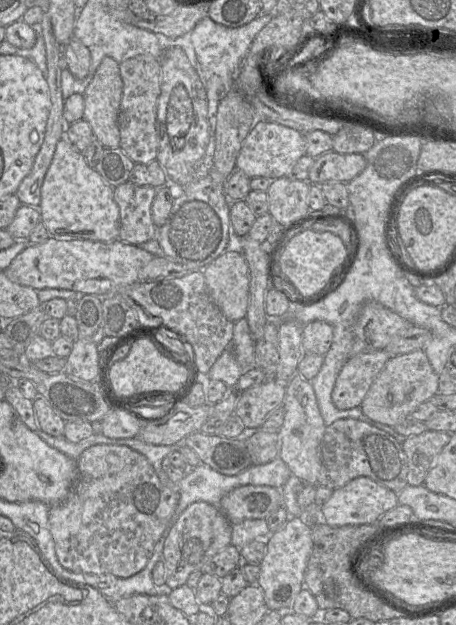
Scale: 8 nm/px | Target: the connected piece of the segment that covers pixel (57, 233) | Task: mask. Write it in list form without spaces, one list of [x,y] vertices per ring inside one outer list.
[[[65,137],[57,143],[42,184],[39,205],[41,221],[50,236],[57,240],[120,240],[120,210],[114,200],[114,188],[95,169],[88,166],[82,153]]]

